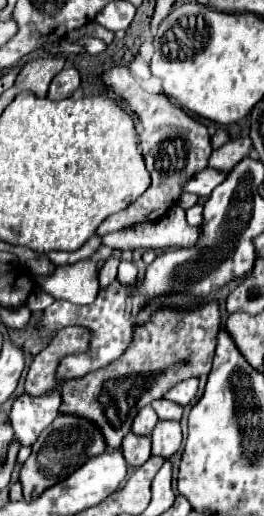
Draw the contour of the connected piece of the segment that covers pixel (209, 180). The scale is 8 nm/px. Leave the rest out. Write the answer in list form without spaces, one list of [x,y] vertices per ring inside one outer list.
[[[205,168],[199,174],[195,174],[195,178],[191,178],[187,182],[185,192],[193,192],[197,196],[209,196],[215,190],[215,186],[219,186],[225,178],[227,178],[227,172]]]

